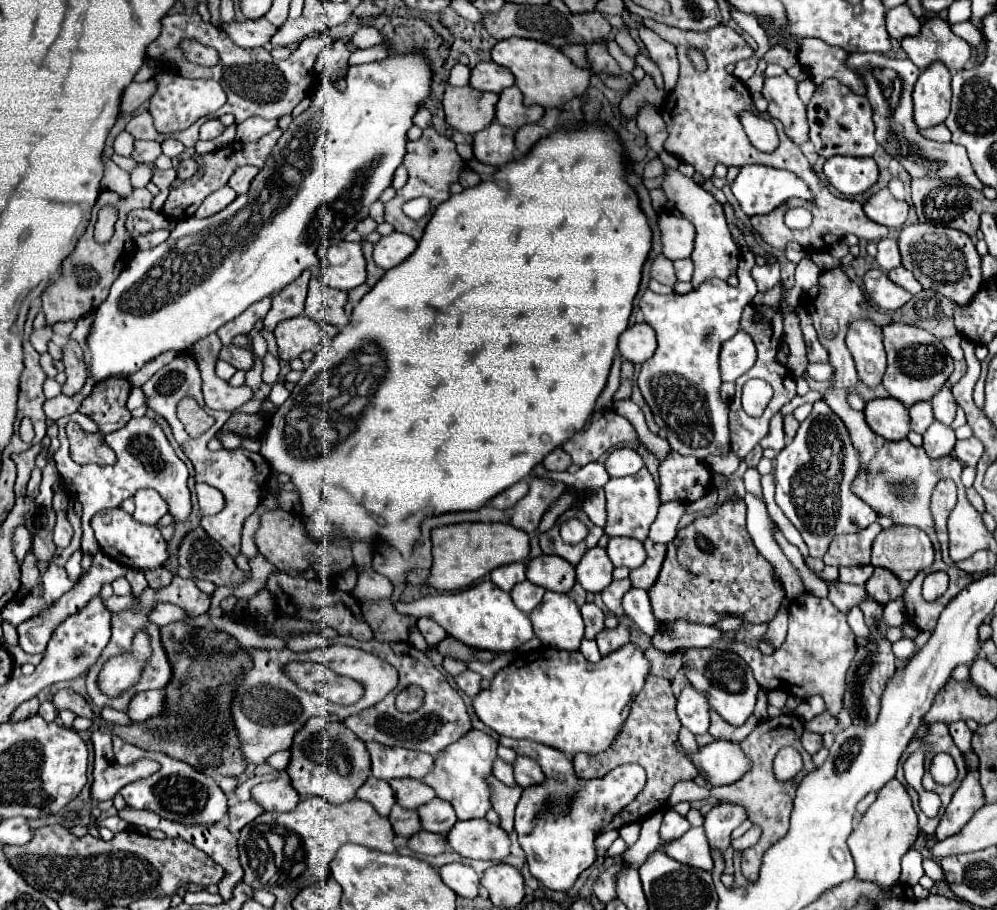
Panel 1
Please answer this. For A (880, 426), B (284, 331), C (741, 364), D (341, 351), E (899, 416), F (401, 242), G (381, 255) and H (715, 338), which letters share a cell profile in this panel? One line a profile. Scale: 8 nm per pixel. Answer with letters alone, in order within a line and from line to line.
A E
B
C
D
F G
H

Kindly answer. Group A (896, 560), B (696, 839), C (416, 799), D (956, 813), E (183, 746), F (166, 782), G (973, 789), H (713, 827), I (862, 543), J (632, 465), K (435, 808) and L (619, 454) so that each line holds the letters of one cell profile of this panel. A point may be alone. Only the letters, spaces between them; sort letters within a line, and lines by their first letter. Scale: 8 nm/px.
A
B
C
D G
E
F
H
I
J L
K

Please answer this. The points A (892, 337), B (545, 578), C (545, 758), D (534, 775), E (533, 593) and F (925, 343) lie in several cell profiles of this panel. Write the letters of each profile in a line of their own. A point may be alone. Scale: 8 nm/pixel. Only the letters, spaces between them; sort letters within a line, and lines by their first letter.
A F
B
C
D
E

